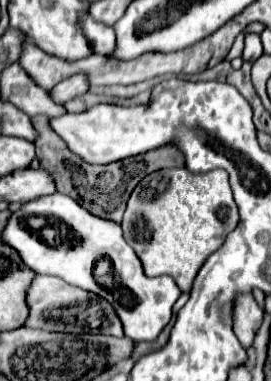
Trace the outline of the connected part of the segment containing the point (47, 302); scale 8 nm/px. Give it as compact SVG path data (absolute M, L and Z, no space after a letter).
M35 276L29 292L27 292L27 304L31 308L31 316L27 320L29 328L43 328L43 330L57 330L63 332L65 324L51 322L45 318L45 312L55 310L55 308L67 308L75 304L83 304L91 300L91 294L77 288L69 286L61 278L53 276Z

